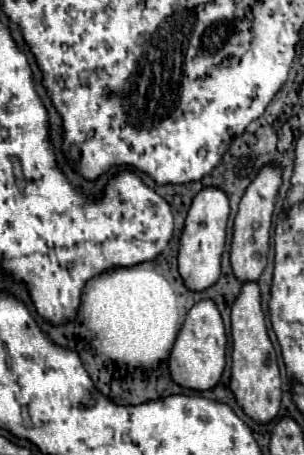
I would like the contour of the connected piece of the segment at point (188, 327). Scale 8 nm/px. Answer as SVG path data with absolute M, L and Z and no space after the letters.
M209 299L195 303L191 307L191 311L187 313L185 323L179 331L179 337L169 355L171 379L177 385L195 389L195 391L213 389L217 385L217 381L221 379L221 373L225 367L225 345L227 345L225 327L223 327L223 319L221 319L215 303Z

